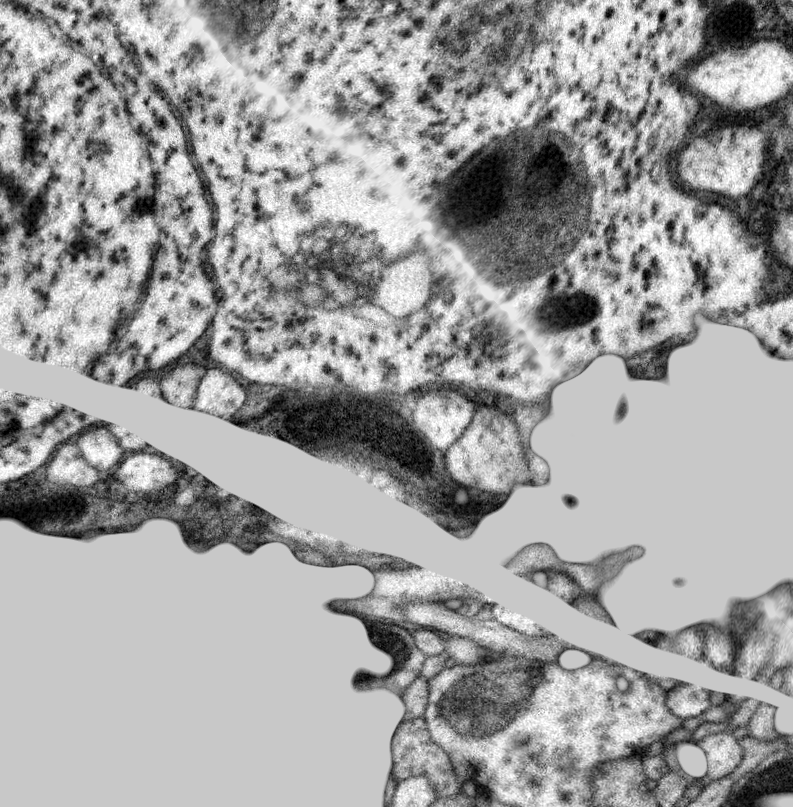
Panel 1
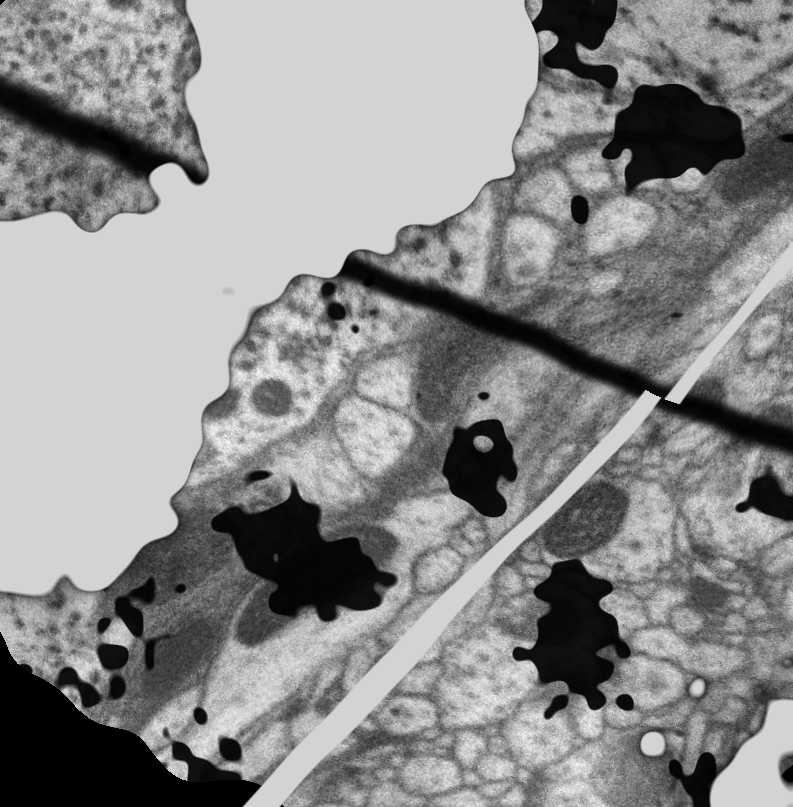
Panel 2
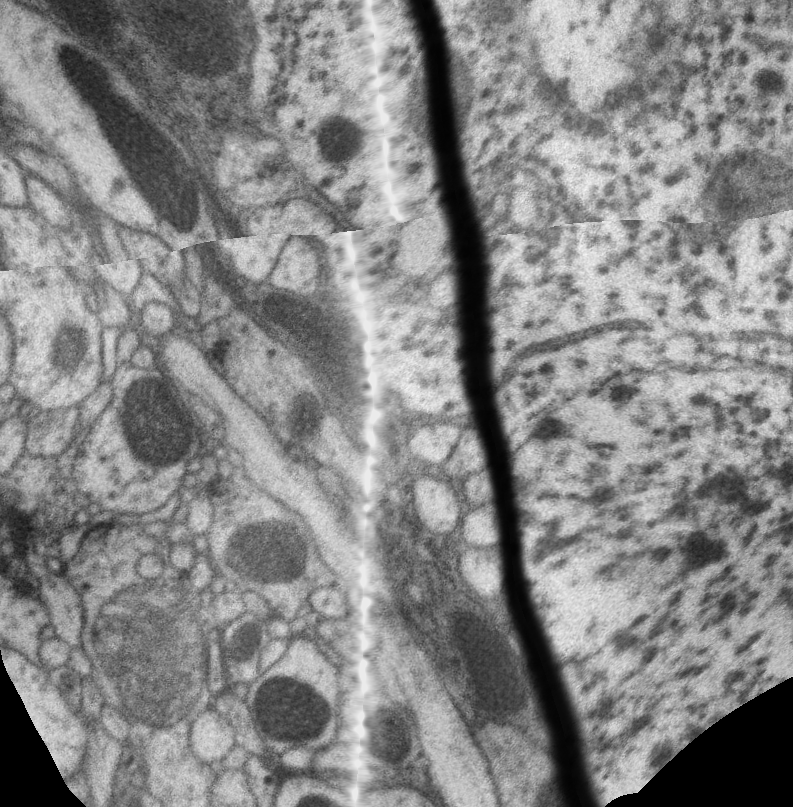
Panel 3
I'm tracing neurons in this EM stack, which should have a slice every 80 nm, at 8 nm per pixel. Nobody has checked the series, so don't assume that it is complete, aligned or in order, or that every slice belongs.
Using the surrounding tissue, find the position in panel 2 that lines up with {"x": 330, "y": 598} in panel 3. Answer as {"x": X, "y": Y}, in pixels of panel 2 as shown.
{"x": 766, "y": 328}

